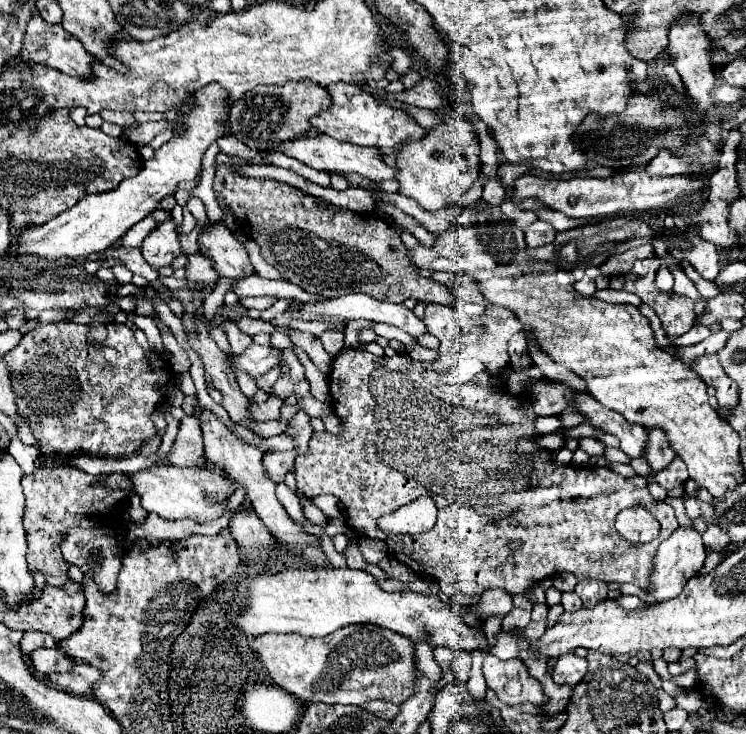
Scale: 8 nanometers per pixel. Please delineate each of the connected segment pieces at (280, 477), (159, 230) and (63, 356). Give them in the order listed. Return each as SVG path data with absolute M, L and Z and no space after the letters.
M284 451L284 453L266 453L264 455L264 465L268 469L268 475L274 483L284 481L284 475L292 469L294 465L294 451Z
M166 219L164 223L160 223L142 243L140 247L142 257L148 261L148 265L152 269L162 269L162 267L170 267L172 261L182 253L180 251L180 243L178 243L178 233L174 227L172 219Z
M38 323L22 341L4 355L10 369L10 385L16 395L18 415L26 421L36 437L40 459L46 463L62 463L72 455L94 453L102 457L126 457L138 451L146 435L156 433L150 415L164 403L168 385L176 383L170 363L160 353L145 353L134 338L134 331L124 324L108 323L110 337L104 345L88 341L90 325L78 323Z

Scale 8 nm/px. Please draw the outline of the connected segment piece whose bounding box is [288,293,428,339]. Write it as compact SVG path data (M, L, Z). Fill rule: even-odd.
M350 293L338 299L330 299L330 301L322 301L316 305L302 305L300 311L288 307L288 311L292 313L292 317L300 317L306 321L316 321L318 317L342 317L342 319L370 319L370 321L380 321L380 323L388 323L388 325L396 325L400 329L404 329L406 333L410 333L412 337L422 337L426 331L426 325L422 319L418 319L410 309L406 309L403 303L388 303L388 301L380 301L364 295L364 293Z

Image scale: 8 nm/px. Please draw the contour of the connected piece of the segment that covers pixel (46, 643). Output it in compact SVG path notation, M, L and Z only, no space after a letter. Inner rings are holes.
M24 633L22 641L20 641L20 649L24 655L32 655L32 651L42 649L42 647L54 647L54 639L46 633Z

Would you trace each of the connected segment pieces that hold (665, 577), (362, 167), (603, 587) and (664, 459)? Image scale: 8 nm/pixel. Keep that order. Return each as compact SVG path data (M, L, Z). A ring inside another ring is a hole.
M676 529L654 553L654 563L652 563L652 571L650 571L650 587L644 589L646 595L650 595L654 601L666 601L672 599L674 595L680 595L682 587L686 585L686 581L690 577L694 577L706 559L706 549L704 543L698 535L698 531L694 529Z
M314 135L314 137L300 137L300 139L292 139L292 141L286 141L278 147L278 151L310 165L312 169L318 169L318 171L336 171L336 173L348 173L348 171L354 171L354 173L360 173L368 179L394 179L398 175L398 167L390 167L382 161L382 151L378 147L360 147L360 145L354 145L354 143L346 143L346 141L338 141L338 139L332 139L332 137L326 137L326 135Z
M583 580L578 582L574 592L581 598L585 608L593 608L608 597L607 583L598 580Z
M662 431L648 433L648 441L646 441L642 457L648 461L648 465L654 471L664 469L670 463L670 459L674 459L674 451L670 451L668 439L666 439L666 435L662 435Z

